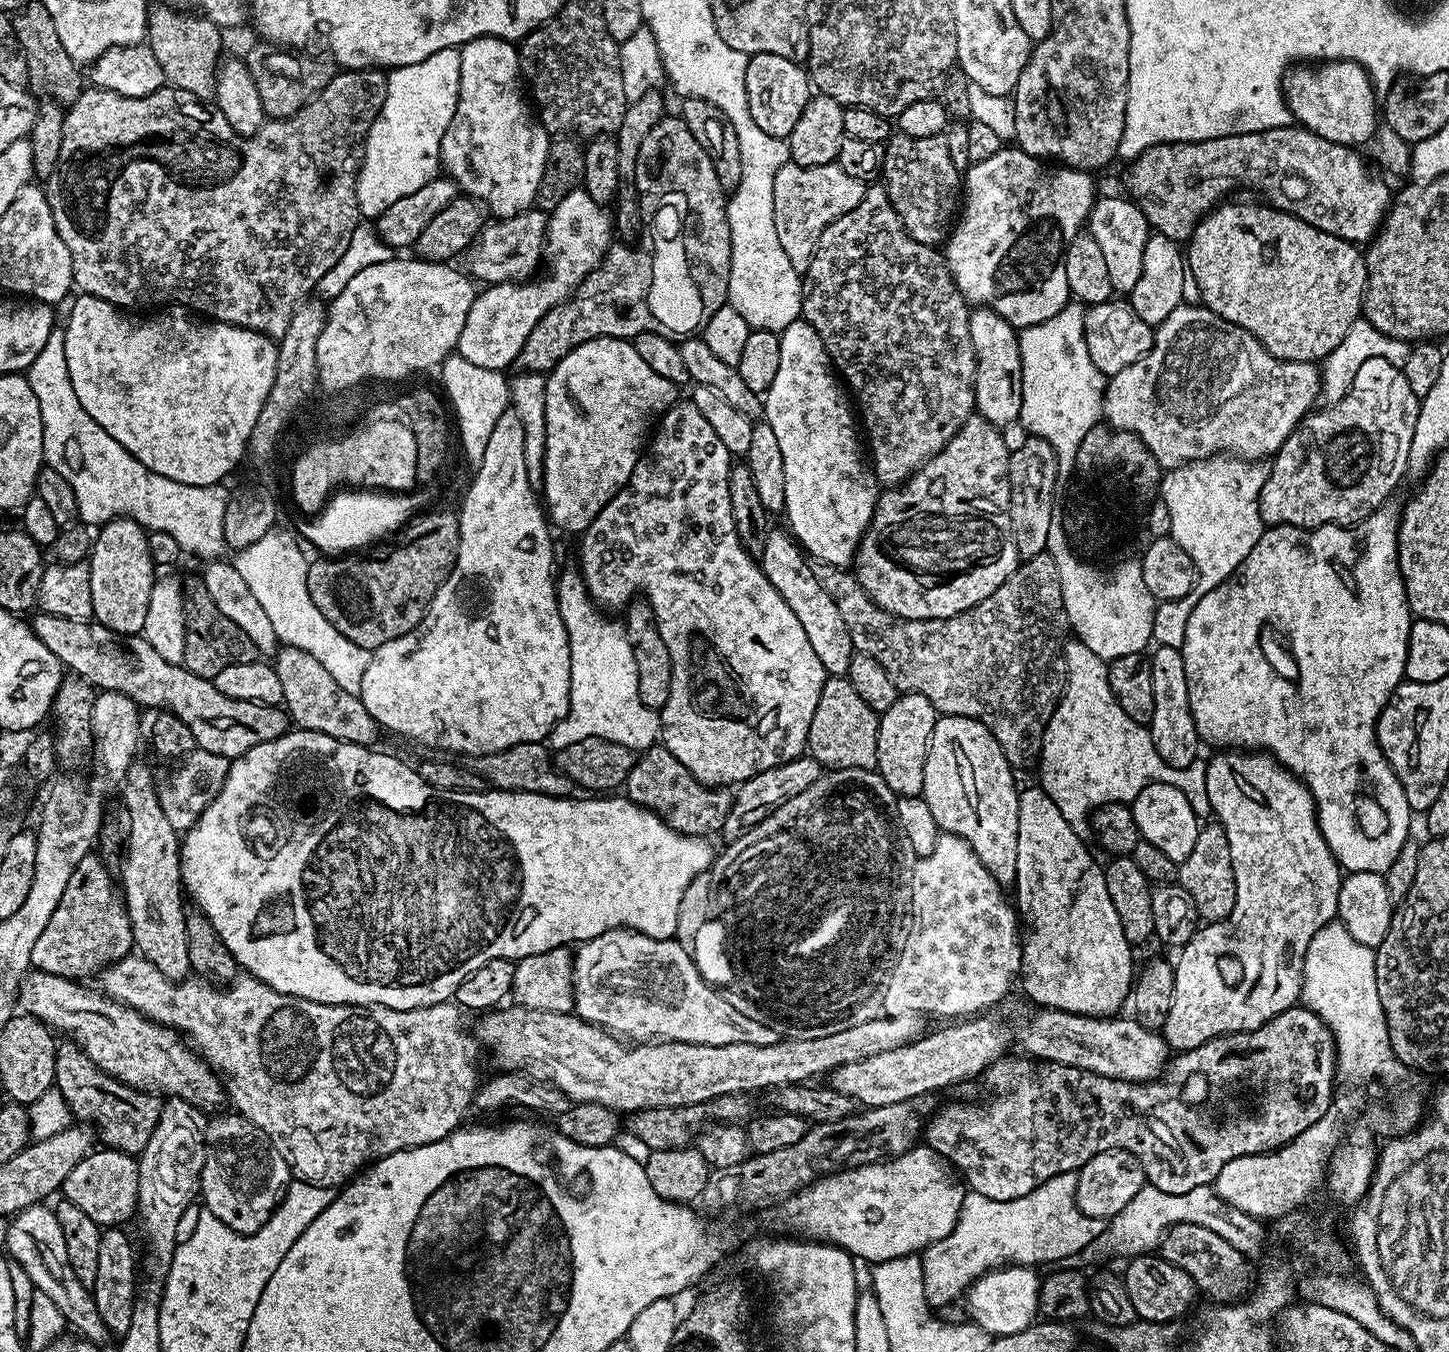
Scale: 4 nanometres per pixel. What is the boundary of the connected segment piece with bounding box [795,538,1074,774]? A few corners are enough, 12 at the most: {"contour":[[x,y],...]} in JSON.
{"contour":[[795,541],[857,653],[901,693],[1043,762],[1074,639],[1064,563],[1017,567],[950,618],[874,606]]}

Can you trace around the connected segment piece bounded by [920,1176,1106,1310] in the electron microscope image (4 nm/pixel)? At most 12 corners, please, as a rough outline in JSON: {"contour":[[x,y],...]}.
{"contour":[[1072,1176],[1017,1200],[969,1195],[920,1256],[940,1310],[979,1280],[1079,1257],[1106,1220]]}

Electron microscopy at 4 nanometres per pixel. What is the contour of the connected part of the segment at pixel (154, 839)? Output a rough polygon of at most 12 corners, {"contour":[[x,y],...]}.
{"contour":[[146,765],[122,785],[135,951],[190,972],[181,841]]}

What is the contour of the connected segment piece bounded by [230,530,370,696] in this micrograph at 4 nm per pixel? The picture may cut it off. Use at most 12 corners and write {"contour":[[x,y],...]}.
{"contour":[[280,530],[230,562],[274,625],[359,696],[369,649],[314,606],[310,560]]}

